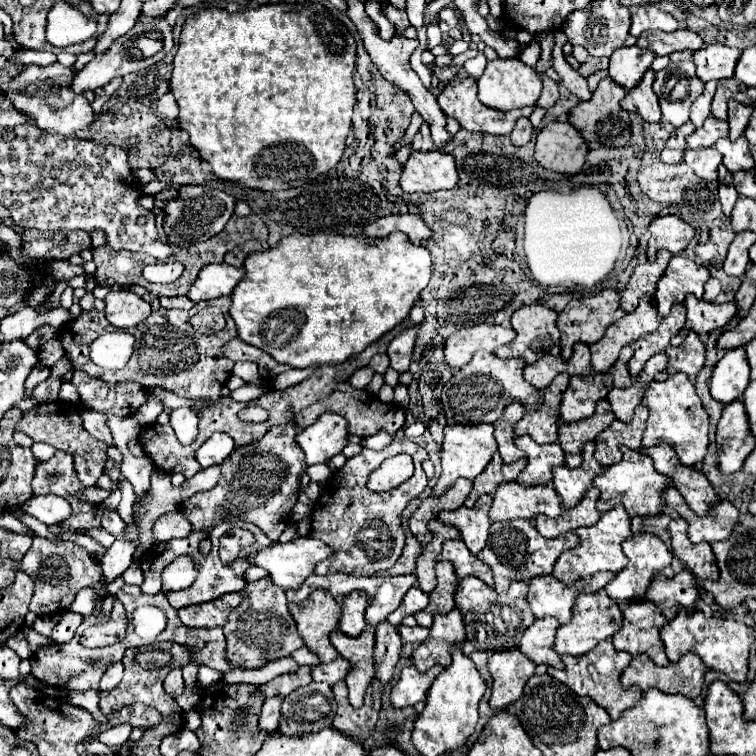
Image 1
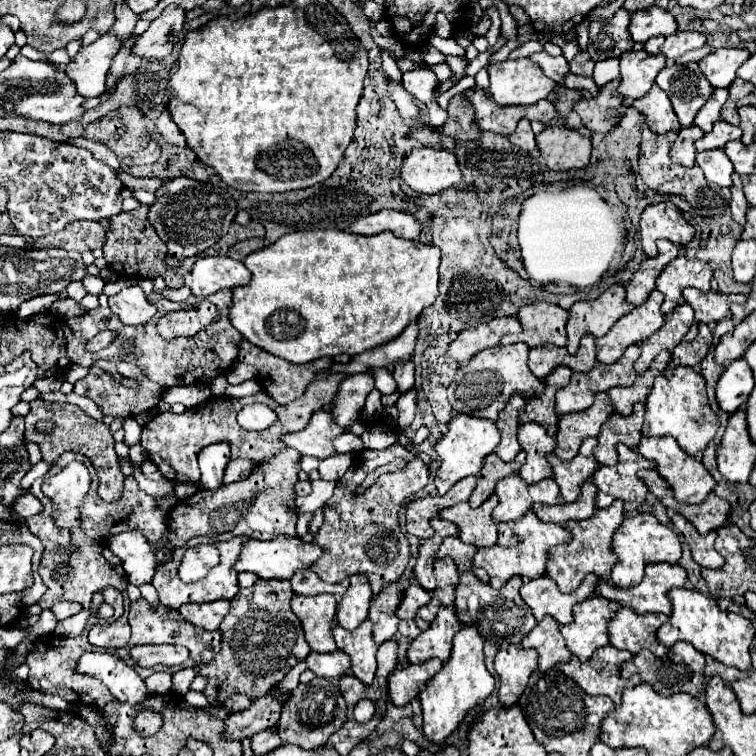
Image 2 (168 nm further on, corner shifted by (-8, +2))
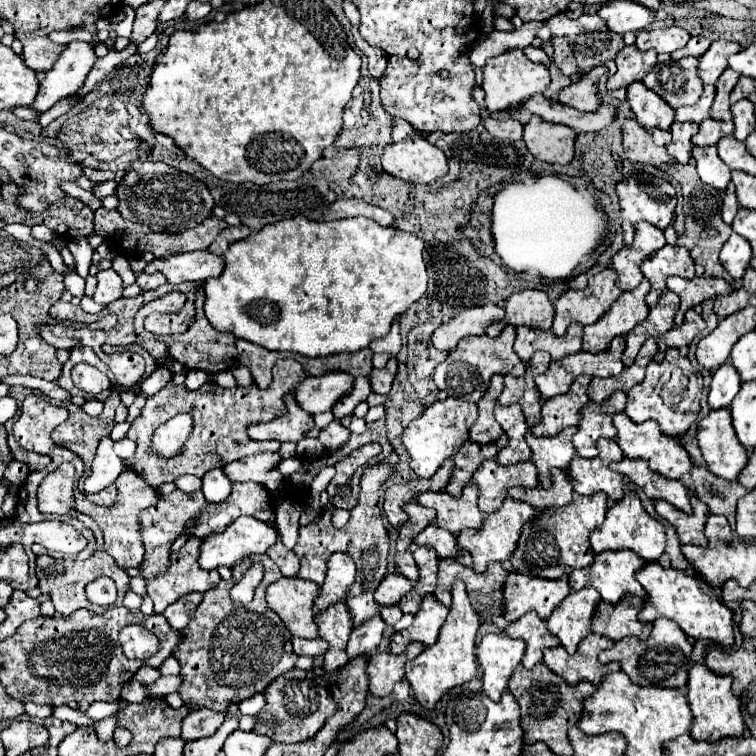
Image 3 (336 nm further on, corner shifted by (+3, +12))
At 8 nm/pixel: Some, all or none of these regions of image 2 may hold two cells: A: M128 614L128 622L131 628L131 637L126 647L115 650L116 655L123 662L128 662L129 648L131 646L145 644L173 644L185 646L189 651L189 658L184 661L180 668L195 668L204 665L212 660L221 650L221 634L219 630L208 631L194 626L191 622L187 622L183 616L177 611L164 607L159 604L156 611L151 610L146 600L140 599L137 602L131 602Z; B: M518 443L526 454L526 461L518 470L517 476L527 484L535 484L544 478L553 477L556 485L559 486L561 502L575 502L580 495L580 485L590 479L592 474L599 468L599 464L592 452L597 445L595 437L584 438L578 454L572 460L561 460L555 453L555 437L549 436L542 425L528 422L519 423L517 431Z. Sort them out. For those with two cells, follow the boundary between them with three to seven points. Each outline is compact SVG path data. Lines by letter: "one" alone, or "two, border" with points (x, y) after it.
A: one
B: two, border (555, 453), (549, 453), (546, 456), (547, 461), (551, 465), (553, 476)

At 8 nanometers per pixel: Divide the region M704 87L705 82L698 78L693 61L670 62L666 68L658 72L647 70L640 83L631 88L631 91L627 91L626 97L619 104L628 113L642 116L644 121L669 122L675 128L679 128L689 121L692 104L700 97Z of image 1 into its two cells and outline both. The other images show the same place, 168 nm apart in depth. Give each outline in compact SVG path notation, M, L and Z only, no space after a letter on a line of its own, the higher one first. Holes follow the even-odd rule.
M670 62L666 68L655 72L655 80L653 82L653 90L658 96L660 109L662 111L661 121L669 122L675 128L679 128L687 123L690 118L692 104L696 98L700 97L705 87L696 74L696 67L691 62Z
M647 70L644 76L642 76L640 83L631 88L631 91L627 91L626 97L619 102L620 107L628 113L642 116L641 118L649 123L660 122L662 111L658 96L656 96L653 90L654 80L654 70Z

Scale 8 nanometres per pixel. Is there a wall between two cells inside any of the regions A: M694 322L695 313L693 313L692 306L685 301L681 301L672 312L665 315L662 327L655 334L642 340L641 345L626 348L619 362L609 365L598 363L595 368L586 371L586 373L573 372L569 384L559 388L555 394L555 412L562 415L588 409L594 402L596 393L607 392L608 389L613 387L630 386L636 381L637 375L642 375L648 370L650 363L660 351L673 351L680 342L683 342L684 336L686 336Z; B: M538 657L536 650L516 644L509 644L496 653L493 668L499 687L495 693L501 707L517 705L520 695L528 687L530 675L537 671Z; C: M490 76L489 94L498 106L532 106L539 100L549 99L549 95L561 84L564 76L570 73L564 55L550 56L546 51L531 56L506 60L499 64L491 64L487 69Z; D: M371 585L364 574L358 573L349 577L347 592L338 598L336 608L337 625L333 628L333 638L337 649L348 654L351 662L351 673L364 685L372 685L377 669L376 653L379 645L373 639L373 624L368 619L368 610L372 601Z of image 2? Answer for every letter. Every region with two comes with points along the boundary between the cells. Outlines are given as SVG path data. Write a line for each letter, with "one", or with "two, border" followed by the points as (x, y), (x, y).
A: two, border (639, 345), (640, 353), (632, 365), (637, 374)
B: one
C: two, border (528, 58), (542, 71), (557, 84)
D: two, border (367, 619), (354, 629), (346, 629), (342, 625), (337, 625)

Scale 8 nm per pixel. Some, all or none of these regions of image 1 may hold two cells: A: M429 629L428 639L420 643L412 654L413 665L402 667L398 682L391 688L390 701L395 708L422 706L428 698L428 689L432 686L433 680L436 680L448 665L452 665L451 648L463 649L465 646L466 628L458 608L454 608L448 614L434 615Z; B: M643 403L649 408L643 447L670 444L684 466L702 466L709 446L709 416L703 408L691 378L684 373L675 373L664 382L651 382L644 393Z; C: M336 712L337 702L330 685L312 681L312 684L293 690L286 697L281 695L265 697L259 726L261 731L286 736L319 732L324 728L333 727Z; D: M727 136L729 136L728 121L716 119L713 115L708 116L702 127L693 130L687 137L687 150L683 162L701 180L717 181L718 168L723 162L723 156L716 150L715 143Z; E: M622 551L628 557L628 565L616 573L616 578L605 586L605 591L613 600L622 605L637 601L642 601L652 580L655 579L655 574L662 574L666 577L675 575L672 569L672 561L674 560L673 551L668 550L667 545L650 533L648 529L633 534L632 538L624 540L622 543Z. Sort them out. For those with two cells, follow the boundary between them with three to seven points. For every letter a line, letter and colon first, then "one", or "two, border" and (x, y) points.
A: two, border (412, 665), (422, 672), (434, 664), (445, 668)
B: one
C: two, border (283, 697), (280, 704), (280, 717), (276, 731)
D: two, border (714, 146), (709, 145), (707, 147), (687, 149)
E: one

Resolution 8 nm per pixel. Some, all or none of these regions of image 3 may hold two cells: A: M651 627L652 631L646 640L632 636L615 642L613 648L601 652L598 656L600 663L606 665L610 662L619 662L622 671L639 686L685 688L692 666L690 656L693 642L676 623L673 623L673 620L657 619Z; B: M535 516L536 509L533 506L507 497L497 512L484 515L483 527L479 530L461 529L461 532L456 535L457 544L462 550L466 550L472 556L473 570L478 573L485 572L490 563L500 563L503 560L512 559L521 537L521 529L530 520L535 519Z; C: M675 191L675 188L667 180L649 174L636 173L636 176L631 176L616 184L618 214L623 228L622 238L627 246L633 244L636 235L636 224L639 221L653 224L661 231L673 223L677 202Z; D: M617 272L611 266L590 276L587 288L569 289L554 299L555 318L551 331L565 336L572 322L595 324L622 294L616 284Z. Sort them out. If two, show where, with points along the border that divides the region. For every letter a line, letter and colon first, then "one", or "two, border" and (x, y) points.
A: one
B: one
C: one
D: one

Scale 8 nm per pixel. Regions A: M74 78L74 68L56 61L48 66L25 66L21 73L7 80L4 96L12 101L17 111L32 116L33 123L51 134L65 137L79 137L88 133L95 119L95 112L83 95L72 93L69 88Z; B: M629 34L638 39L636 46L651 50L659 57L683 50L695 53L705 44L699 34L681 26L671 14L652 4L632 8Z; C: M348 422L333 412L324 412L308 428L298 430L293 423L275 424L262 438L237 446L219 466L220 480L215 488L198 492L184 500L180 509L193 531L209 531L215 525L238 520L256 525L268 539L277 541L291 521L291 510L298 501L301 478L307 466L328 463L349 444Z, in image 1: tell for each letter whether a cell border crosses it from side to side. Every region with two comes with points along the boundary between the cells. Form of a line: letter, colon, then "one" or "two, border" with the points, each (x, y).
A: one
B: two, border (680, 25), (677, 29), (671, 31), (647, 30), (637, 38)
C: two, border (298, 430), (295, 435), (295, 441), (303, 452), (304, 461), (307, 465)

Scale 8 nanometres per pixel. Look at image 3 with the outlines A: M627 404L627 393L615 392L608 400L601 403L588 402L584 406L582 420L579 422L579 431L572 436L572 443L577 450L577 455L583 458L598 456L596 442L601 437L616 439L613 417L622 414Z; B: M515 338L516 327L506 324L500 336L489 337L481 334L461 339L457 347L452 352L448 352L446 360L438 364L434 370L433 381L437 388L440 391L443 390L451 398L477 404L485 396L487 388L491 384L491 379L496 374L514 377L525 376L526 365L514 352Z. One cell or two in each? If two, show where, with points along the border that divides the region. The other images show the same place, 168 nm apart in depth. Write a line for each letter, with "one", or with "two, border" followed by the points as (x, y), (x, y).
A: one
B: one

